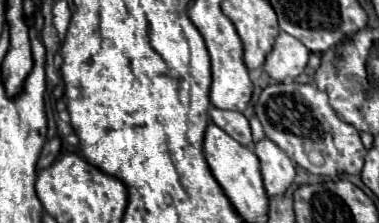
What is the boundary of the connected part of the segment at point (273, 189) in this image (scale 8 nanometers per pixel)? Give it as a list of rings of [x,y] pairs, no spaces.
[[[267,137],[255,145],[255,155],[261,161],[261,173],[267,195],[269,197],[283,195],[293,185],[295,179],[293,161]]]

